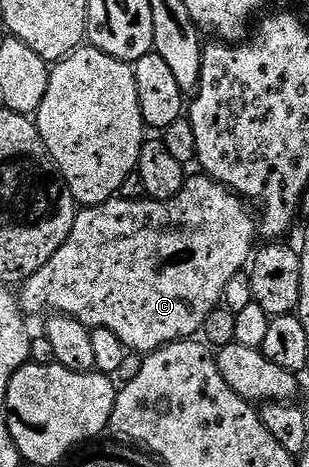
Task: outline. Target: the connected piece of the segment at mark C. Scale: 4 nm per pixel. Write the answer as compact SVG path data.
M207 174L199 175L189 175L188 181L184 183L184 188L173 200L113 198L104 204L81 207L76 214L74 230L70 234L70 238L66 238L66 242L58 250L58 254L54 254L54 258L50 258L50 262L46 262L46 266L42 266L42 270L38 270L30 279L24 281L19 289L20 307L28 314L44 312L47 308L53 308L51 310L53 313L73 316L75 320L83 320L91 329L109 328L114 330L114 334L118 334L118 338L122 338L124 347L133 353L157 352L165 344L174 344L178 340L195 337L203 329L206 318L210 318L212 311L223 301L224 291L230 278L234 278L234 274L245 271L246 265L253 259L254 249L257 247L256 240L258 241L258 224L253 213L252 216L248 213L248 208L244 205L247 203L232 189L221 184L219 180Z

